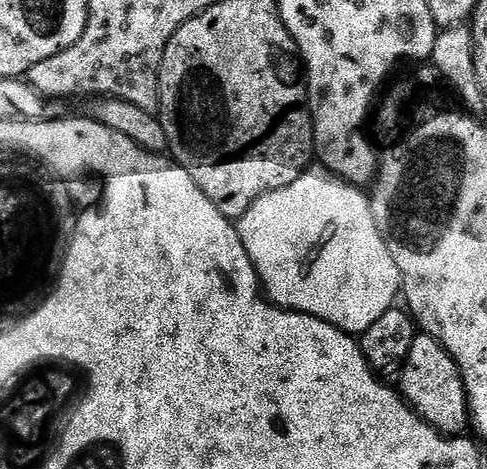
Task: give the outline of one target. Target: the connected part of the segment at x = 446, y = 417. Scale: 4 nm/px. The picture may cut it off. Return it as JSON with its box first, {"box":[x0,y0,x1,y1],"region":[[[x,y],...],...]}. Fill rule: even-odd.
{"box":[400,334,470,437],"region":[[[425,334],[415,335],[408,362],[402,371],[400,392],[406,403],[439,432],[457,437],[467,431],[470,411],[466,405],[466,387],[456,362],[438,340]]]}

